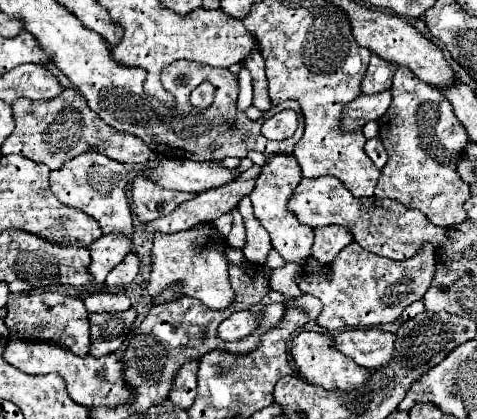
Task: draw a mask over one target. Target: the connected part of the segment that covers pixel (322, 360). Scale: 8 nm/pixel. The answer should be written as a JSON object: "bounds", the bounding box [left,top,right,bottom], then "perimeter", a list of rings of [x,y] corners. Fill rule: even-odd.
{"bounds":[291,332,371,392],"perimeter":[[[299,332],[293,338],[293,346],[291,346],[291,356],[295,360],[297,372],[301,374],[301,378],[309,384],[317,384],[325,390],[337,390],[337,392],[353,392],[359,390],[361,386],[365,386],[365,382],[369,380],[371,372],[363,366],[357,366],[351,358],[345,358],[345,354],[341,354],[337,348],[333,348],[333,338],[329,334],[319,334],[319,332]]]}

